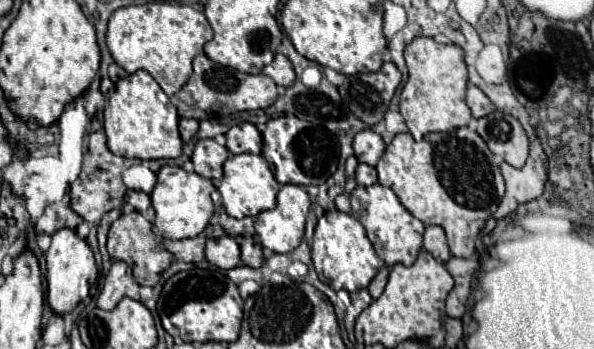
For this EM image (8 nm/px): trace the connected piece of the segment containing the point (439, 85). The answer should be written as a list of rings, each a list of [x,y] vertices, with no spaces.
[[[415,38],[405,48],[405,62],[409,68],[409,80],[401,90],[401,114],[415,140],[423,140],[429,132],[451,132],[467,126],[471,120],[471,110],[465,104],[467,90],[467,66],[463,62],[463,50],[455,44],[439,44],[433,38]]]

